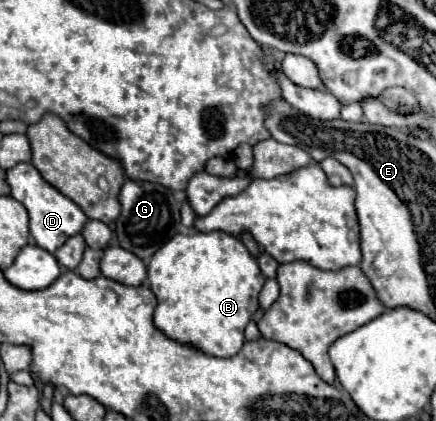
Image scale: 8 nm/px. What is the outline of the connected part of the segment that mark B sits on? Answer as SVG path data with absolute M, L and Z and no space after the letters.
M195 232L195 234L177 234L165 246L161 246L149 262L149 282L151 290L157 296L155 308L155 326L165 332L169 338L191 344L203 350L209 356L235 356L245 338L243 330L251 316L255 314L257 296L265 284L257 260L249 254L243 242L227 232Z

